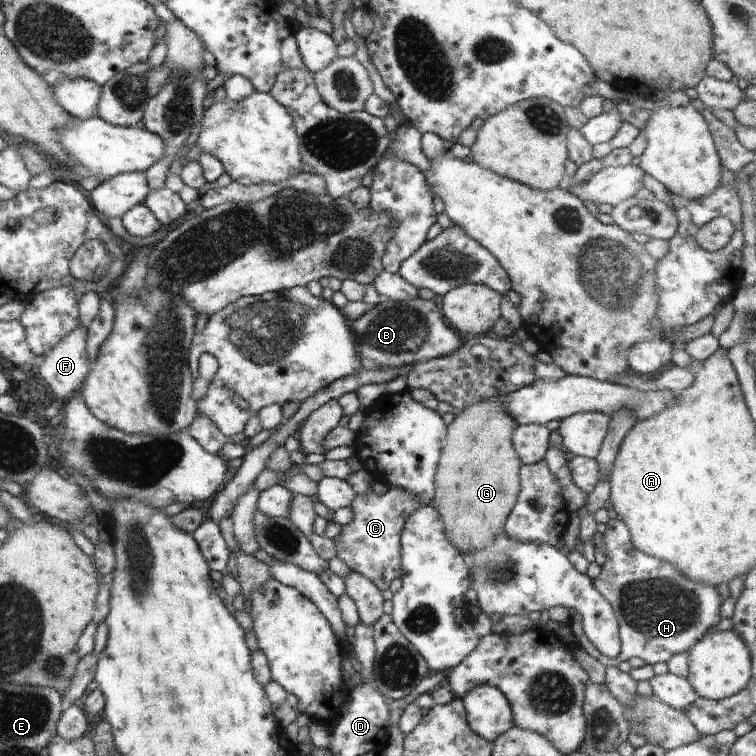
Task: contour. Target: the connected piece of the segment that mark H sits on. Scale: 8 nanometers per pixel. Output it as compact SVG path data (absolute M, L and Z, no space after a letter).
M620 519L609 520L606 524L603 543L606 546L606 562L601 574L593 580L594 587L612 606L619 627L621 652L608 658L602 655L588 640L582 626L582 616L571 615L569 626L584 652L600 662L602 666L614 667L638 657L647 665L666 663L674 654L684 654L699 642L704 634L716 629L720 619L722 598L710 584L694 582L686 578L676 566L643 554L631 542L631 533Z

